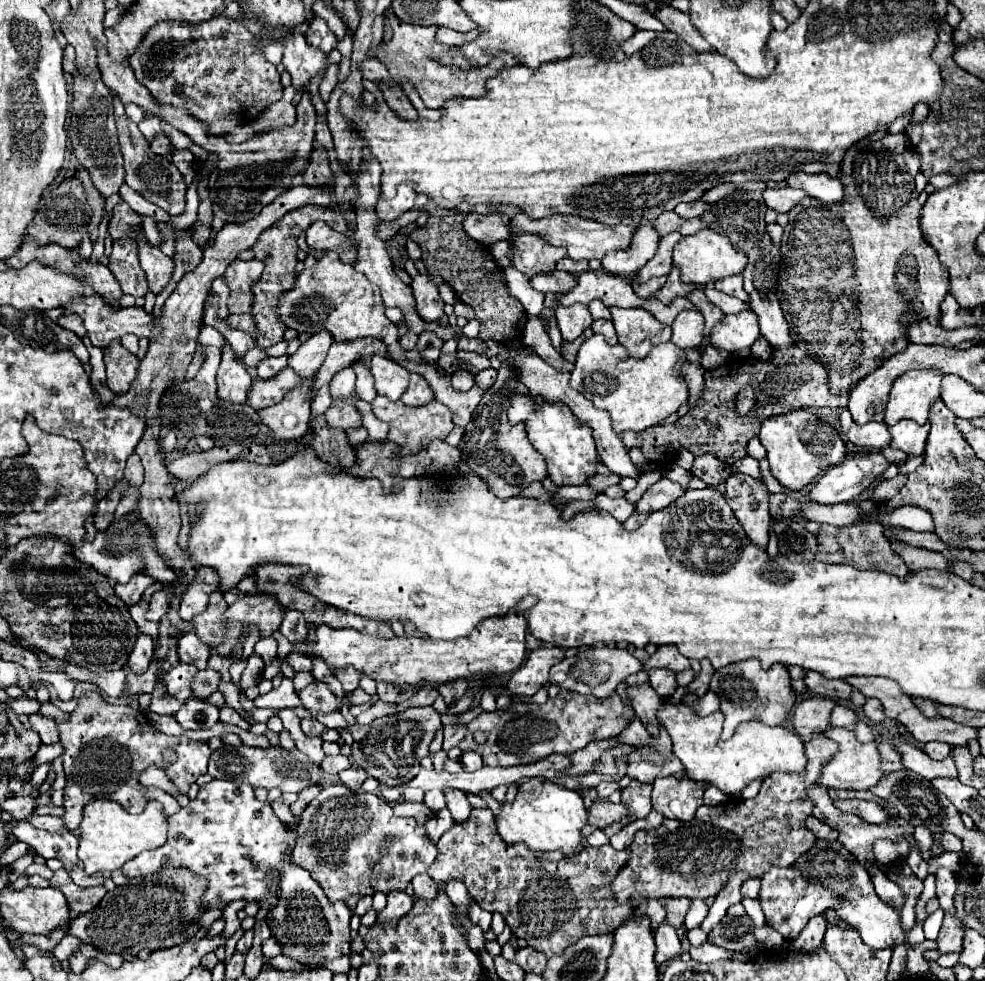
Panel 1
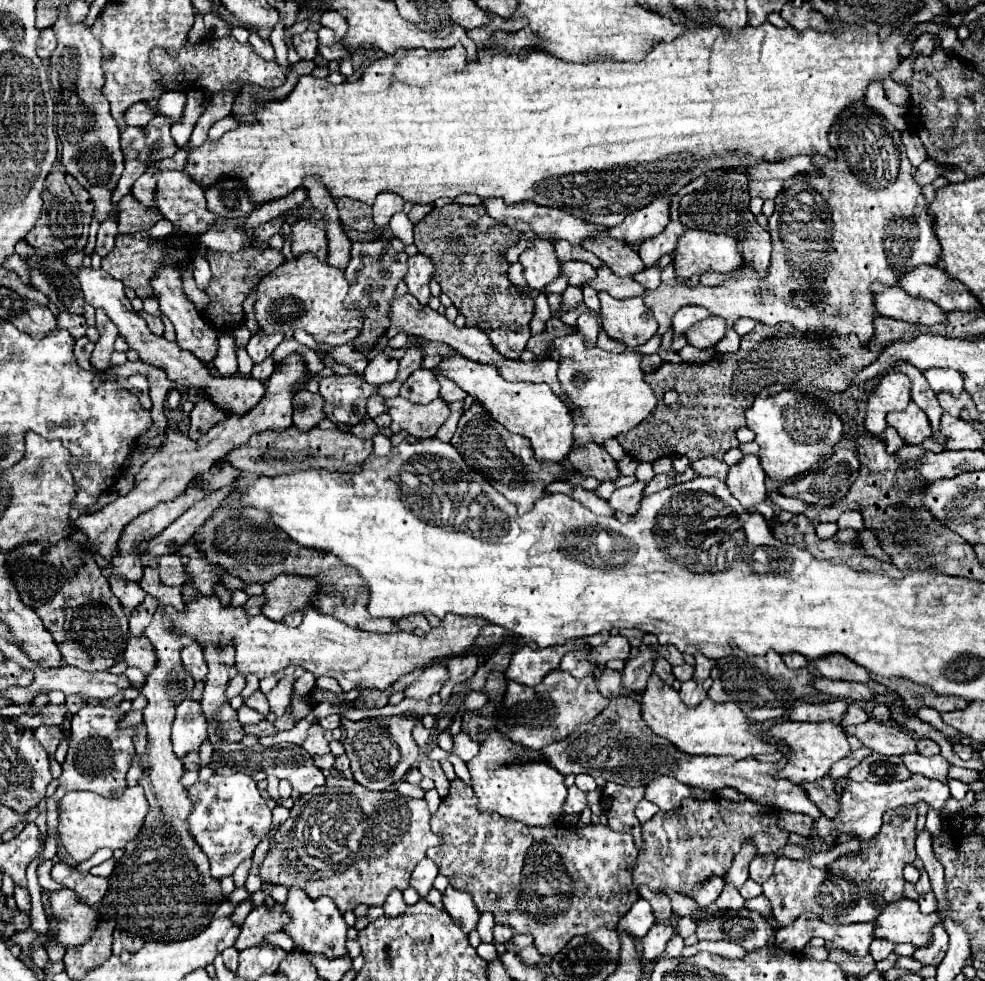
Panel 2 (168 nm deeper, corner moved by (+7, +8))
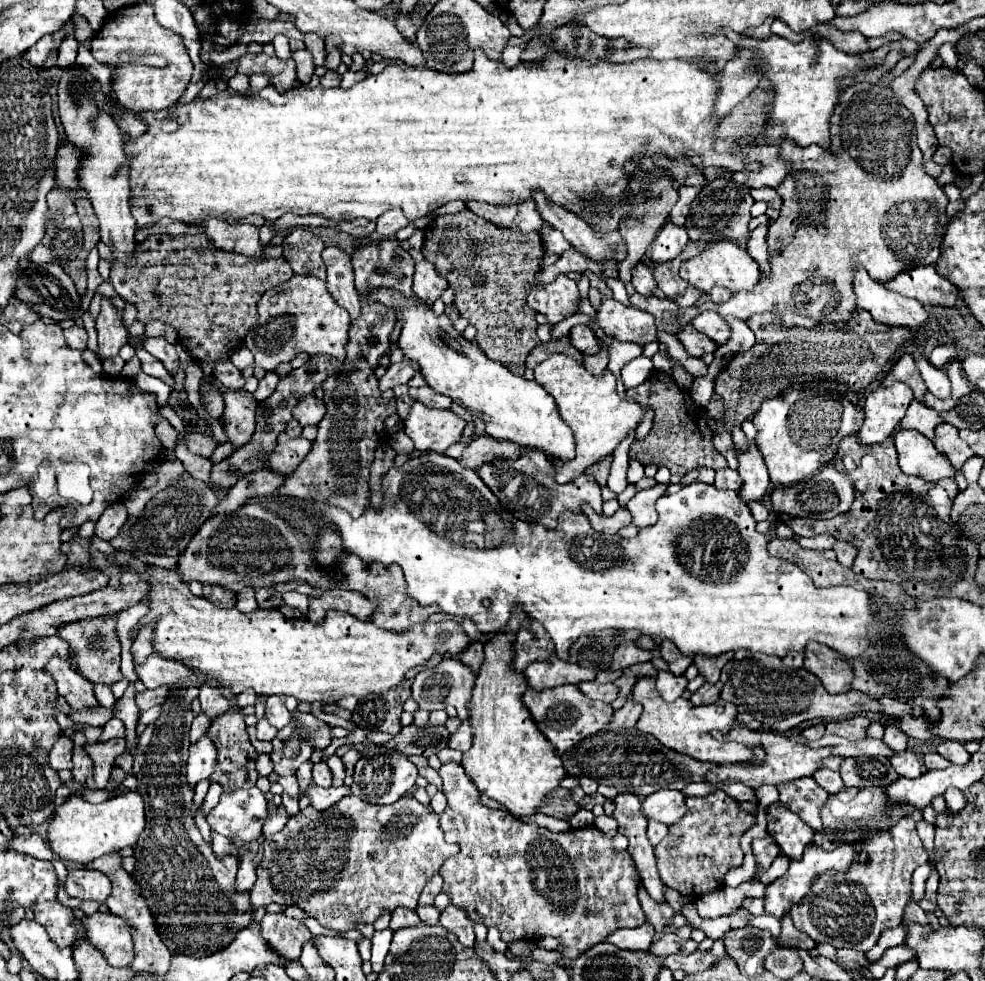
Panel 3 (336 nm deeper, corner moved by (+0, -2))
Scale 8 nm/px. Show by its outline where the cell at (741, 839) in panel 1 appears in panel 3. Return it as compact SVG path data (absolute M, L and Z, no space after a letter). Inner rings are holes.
M721 789L705 797L687 797L687 813L669 827L669 835L655 847L657 869L663 883L691 899L721 887L725 873L741 867L743 851L739 849L739 837L751 827L753 815L741 807L737 811L737 801Z

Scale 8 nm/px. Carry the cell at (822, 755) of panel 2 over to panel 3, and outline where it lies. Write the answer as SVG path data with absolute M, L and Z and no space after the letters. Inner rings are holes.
M737 727L731 729L727 733L727 739L731 741L739 741L745 747L761 747L765 751L765 759L759 765L745 765L745 763L727 763L727 765L717 765L715 771L711 771L711 775L707 775L709 785L717 785L717 783L745 783L747 787L761 787L763 783L771 783L771 785L779 785L785 781L793 781L793 779L801 779L801 777L811 777L817 769L819 769L819 759L829 757L831 749L823 747L823 749L809 749L805 745L799 745L795 741L791 741L787 735L779 735L779 733L767 733L767 731L751 731L747 727Z

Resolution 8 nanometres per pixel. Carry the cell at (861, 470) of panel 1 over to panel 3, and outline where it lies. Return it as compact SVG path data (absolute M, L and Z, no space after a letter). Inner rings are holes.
M823 467L823 471L815 473L813 477L805 479L803 483L795 483L795 487L777 487L773 493L771 493L771 507L775 513L787 513L787 515L793 515L793 517L811 517L811 519L831 519L839 513L845 513L851 503L855 499L855 493L853 493L853 485L849 481L849 477L845 473L839 473L835 467Z

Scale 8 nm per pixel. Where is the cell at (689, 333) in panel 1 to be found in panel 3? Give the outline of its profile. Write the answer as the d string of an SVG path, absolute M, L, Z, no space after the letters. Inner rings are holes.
M701 311L693 321L691 325L709 335L717 345L725 345L729 339L731 339L731 329L727 325L727 321L717 313L717 311Z

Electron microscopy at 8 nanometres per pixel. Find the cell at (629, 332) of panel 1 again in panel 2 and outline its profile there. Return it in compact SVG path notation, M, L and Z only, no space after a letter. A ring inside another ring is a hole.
M598 293L598 297L602 303L602 329L610 339L626 345L628 349L636 349L656 333L656 319L640 297L620 301L612 299L608 293Z

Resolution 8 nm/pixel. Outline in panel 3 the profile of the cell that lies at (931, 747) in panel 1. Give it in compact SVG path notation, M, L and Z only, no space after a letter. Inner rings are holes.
M927 753L925 755L925 767L927 769L945 769L945 767L949 767L949 761L943 759L939 753Z

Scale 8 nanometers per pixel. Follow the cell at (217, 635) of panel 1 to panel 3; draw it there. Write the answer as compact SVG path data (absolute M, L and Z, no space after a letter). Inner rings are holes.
M233 709L225 715L219 715L215 719L215 723L211 723L209 731L207 731L209 739L213 741L213 745L217 747L217 763L215 763L215 771L211 773L209 781L211 783L219 783L223 787L223 791L235 791L235 789L243 789L243 787L253 787L257 783L257 751L249 741L247 729L245 729L245 721L243 715Z

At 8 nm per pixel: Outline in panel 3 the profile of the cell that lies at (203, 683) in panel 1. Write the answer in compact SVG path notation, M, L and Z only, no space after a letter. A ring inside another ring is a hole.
M201 713L201 715L197 715L195 719L193 719L193 727L191 727L191 735L189 735L189 741L191 743L195 743L203 733L205 733L205 729L207 729L207 717L205 717L205 713Z

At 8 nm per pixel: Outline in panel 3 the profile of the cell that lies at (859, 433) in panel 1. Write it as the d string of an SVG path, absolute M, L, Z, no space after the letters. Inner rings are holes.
M897 431L895 449L899 455L899 467L907 475L915 475L925 481L955 479L957 475L951 463L947 463L947 457L935 449L933 441L917 431Z

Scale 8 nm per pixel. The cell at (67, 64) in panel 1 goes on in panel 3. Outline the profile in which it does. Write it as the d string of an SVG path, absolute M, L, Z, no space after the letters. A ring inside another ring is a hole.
M45 35L35 47L29 47L25 51L25 59L29 59L29 63L33 65L41 65L47 59L47 55L51 53L51 47L53 47L53 37Z

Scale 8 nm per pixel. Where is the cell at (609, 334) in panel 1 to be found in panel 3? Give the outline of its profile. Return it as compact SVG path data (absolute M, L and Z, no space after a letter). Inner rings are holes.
M575 325L569 333L569 341L583 355L595 355L599 351L599 343L597 343L595 333L585 325Z

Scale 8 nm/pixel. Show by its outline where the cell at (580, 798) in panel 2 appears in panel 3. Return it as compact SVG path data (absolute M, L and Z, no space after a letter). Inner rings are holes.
M561 787L561 791L555 793L555 803L549 803L547 807L539 807L539 813L557 817L557 819L569 819L573 813L579 811L579 805L569 799L569 791Z

